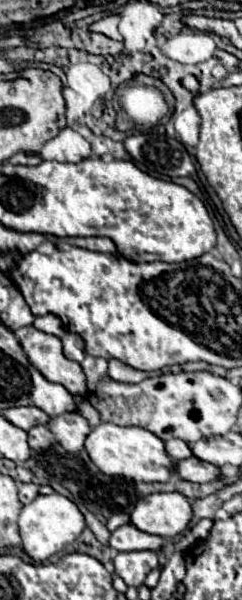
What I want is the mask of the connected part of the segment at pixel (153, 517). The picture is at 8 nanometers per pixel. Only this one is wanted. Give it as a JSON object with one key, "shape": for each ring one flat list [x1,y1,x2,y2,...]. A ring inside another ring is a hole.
{"shape":[[163,492,139,500,131,514,131,524,147,534,173,538,189,526,191,518,193,510,183,494]]}

